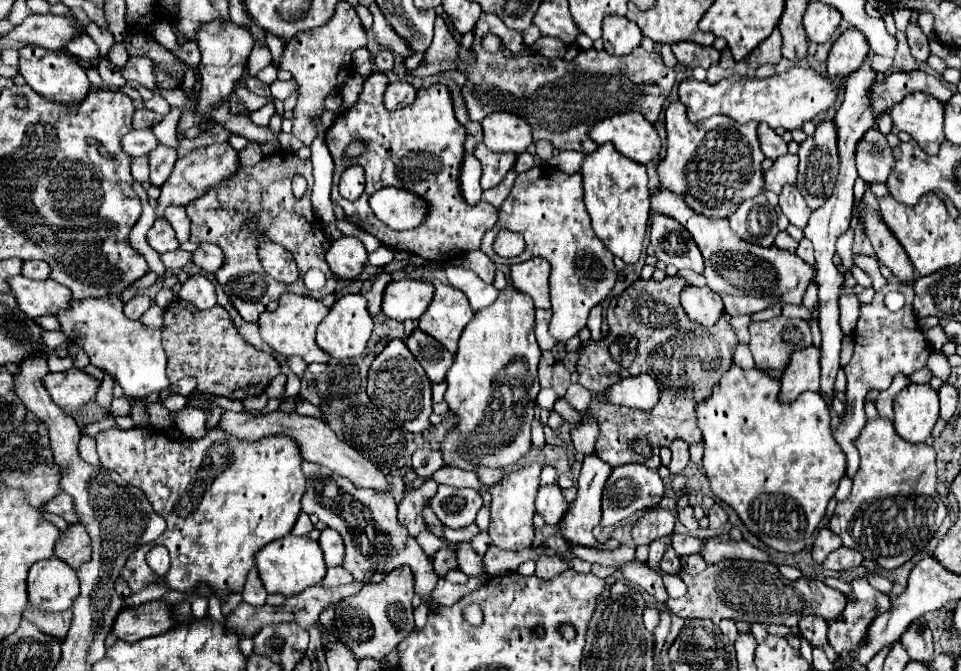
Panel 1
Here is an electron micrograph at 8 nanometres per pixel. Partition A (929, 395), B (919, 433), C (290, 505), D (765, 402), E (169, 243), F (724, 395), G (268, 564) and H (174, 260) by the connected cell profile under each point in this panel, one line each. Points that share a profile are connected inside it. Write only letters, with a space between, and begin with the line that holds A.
A B
C
D F
E
G
H

